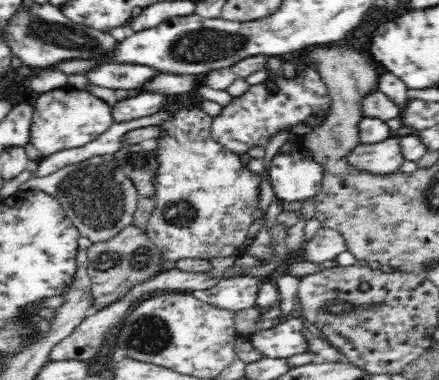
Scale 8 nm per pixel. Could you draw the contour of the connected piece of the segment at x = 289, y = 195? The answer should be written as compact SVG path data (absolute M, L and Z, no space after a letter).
M299 149L290 155L272 158L269 180L275 199L291 204L309 200L321 190L322 167L315 160L304 160Z

